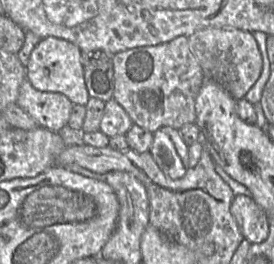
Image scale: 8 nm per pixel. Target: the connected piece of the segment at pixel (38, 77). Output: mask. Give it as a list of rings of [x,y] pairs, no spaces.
[[[46,37],[33,49],[26,66],[26,78],[43,92],[57,92],[67,96],[73,104],[85,106],[90,98],[81,62],[81,49],[75,44],[56,37]]]

